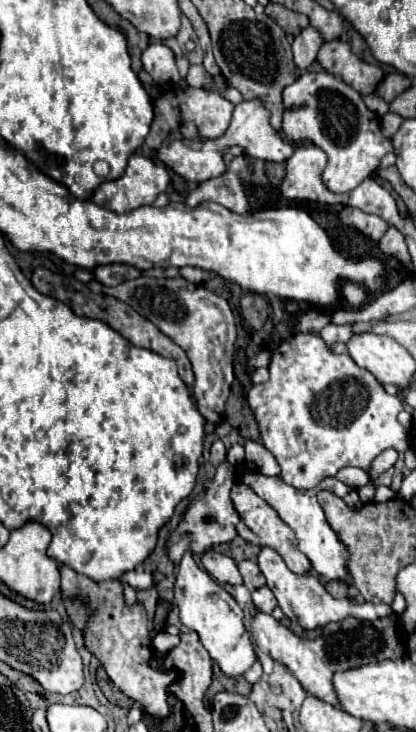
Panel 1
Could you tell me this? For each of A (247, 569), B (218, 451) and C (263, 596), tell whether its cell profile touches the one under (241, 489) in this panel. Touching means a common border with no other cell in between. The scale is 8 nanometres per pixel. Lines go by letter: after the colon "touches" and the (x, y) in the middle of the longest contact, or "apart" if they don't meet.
A: apart
B: apart
C: apart

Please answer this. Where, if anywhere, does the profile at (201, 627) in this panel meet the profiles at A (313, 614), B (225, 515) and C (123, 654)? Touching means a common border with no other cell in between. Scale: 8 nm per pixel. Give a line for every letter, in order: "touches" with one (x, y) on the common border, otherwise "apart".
A: apart
B: touches (182, 556)
C: apart

